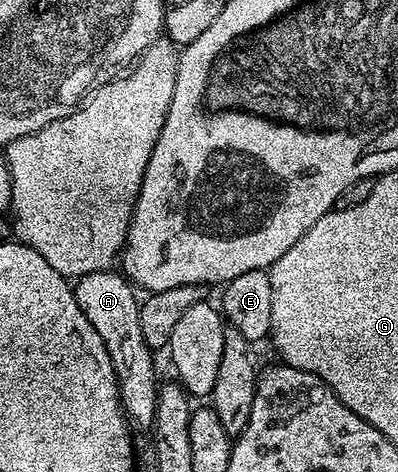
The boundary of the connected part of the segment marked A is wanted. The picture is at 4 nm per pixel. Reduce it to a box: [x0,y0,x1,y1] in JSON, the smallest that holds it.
[73,269,156,431]

